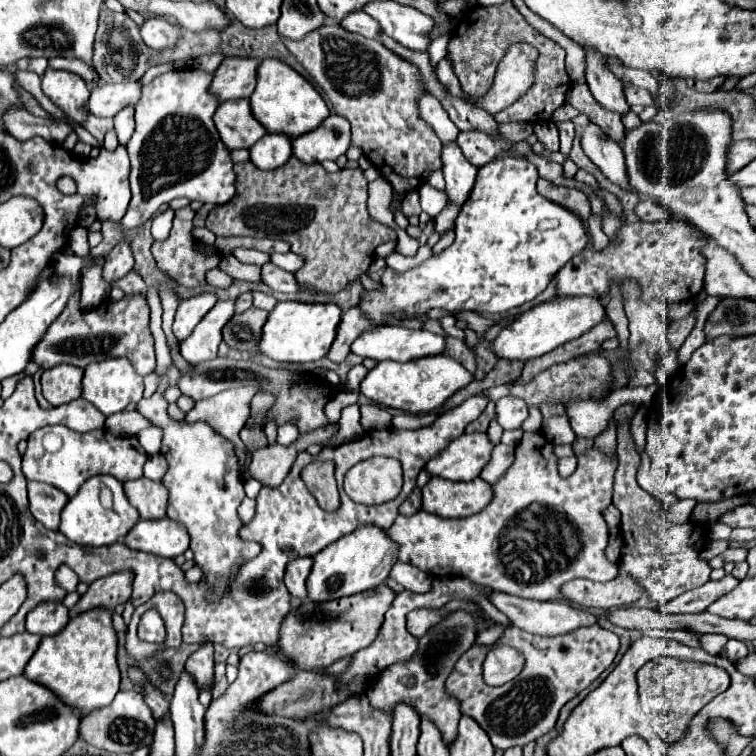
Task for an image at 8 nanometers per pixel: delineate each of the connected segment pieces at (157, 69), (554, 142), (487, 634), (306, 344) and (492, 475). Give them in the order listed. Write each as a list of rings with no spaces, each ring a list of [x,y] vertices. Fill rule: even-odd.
[[[161,64],[161,66],[153,66],[153,68],[149,68],[149,70],[145,72],[145,76],[141,78],[141,84],[149,84],[155,76],[165,74],[165,72],[169,72],[169,70],[173,70],[173,66],[171,66],[171,64]]]
[[[539,122],[535,124],[535,134],[539,136],[539,140],[545,144],[545,148],[549,152],[557,152],[559,150],[559,130],[553,122]]]
[[[494,624],[491,627],[478,632],[475,644],[492,645],[502,636],[505,630],[505,626]]]
[[[279,302],[269,320],[263,326],[259,352],[277,362],[313,362],[329,352],[335,338],[335,328],[341,320],[341,310],[335,304],[303,304],[303,302]]]
[[[497,444],[495,450],[493,450],[493,454],[491,454],[493,460],[483,468],[481,478],[483,478],[485,482],[491,482],[491,484],[493,484],[495,480],[499,480],[499,476],[503,476],[503,472],[507,472],[509,466],[515,462],[513,456],[515,456],[515,448],[505,446],[505,444]]]

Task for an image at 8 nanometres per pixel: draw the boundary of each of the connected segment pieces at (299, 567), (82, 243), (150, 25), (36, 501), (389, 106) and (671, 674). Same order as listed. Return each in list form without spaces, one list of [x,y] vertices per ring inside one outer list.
[[[299,558],[287,566],[283,582],[291,592],[291,596],[307,600],[307,578],[311,574],[311,566],[313,566],[313,558]]]
[[[75,226],[69,232],[69,248],[73,250],[73,254],[85,256],[89,252],[88,229],[83,226]]]
[[[155,16],[145,20],[145,24],[141,26],[141,38],[149,48],[161,52],[161,50],[173,48],[179,42],[181,28],[179,24],[171,24],[165,18]]]
[[[29,482],[29,508],[37,522],[49,530],[59,530],[59,516],[67,504],[67,494],[55,486]]]
[[[325,22],[321,28],[311,32],[307,38],[301,40],[289,40],[281,36],[287,50],[297,58],[297,62],[315,78],[315,82],[321,86],[325,96],[331,100],[335,112],[339,116],[345,116],[351,124],[353,132],[353,146],[361,146],[365,156],[377,166],[377,170],[383,174],[383,178],[393,186],[393,196],[407,194],[409,190],[415,190],[427,182],[427,176],[431,170],[441,168],[441,140],[429,128],[417,112],[417,98],[423,94],[423,86],[419,80],[419,72],[415,72],[413,64],[407,64],[393,52],[389,52],[379,40],[369,40],[359,34],[349,34],[339,28],[335,22]]]
[[[657,658],[647,662],[639,674],[639,696],[641,706],[651,718],[653,730],[661,736],[663,742],[675,742],[687,730],[687,724],[695,712],[699,712],[709,700],[729,688],[729,674],[713,664],[675,660],[675,658]]]

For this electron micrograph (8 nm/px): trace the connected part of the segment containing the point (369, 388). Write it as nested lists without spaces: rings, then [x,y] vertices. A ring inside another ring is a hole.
[[[427,356],[427,360],[411,360],[411,364],[383,360],[361,380],[359,390],[363,396],[381,406],[397,408],[409,414],[429,414],[471,382],[473,374],[451,356]]]

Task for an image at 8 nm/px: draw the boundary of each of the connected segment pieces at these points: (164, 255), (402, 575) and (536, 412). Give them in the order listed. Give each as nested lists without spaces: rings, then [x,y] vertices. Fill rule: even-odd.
[[[181,208],[175,212],[175,220],[173,220],[173,228],[169,238],[165,240],[155,240],[151,246],[153,258],[157,262],[157,268],[175,284],[175,286],[183,286],[183,288],[199,288],[199,286],[207,286],[205,282],[205,274],[213,268],[219,268],[221,262],[221,254],[213,252],[213,254],[203,254],[197,248],[197,240],[193,238],[193,216],[195,212],[191,208]]]
[[[397,562],[393,566],[391,578],[395,582],[399,582],[405,590],[411,590],[411,592],[427,592],[431,588],[431,580],[433,580],[431,574],[425,574],[423,570],[415,568],[411,564],[405,564],[405,562]]]
[[[538,407],[529,408],[529,417],[523,422],[522,429],[526,431],[540,431],[542,428],[543,416]]]

